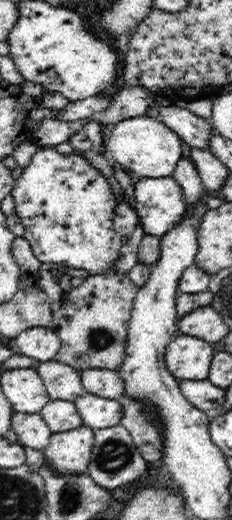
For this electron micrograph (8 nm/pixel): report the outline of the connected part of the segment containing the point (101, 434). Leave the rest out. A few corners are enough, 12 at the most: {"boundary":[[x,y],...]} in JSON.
{"boundary":[[126,428],[93,431],[87,474],[111,490],[148,464]]}

